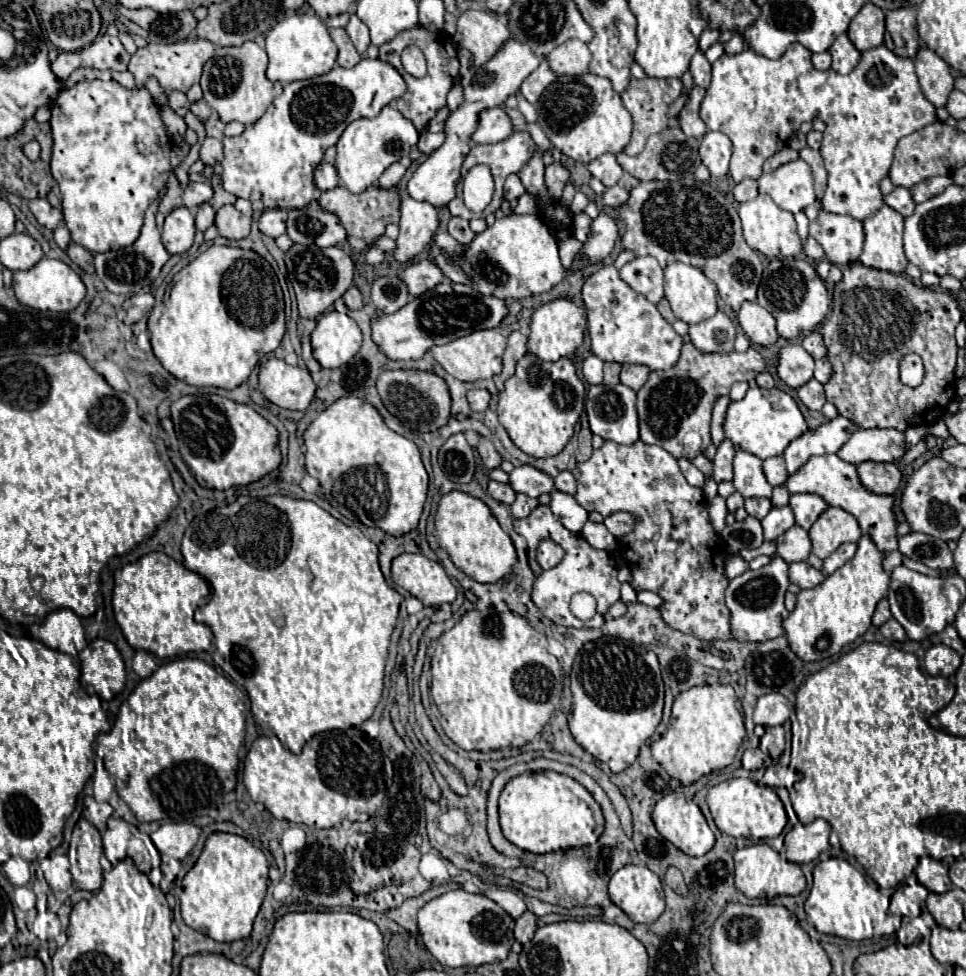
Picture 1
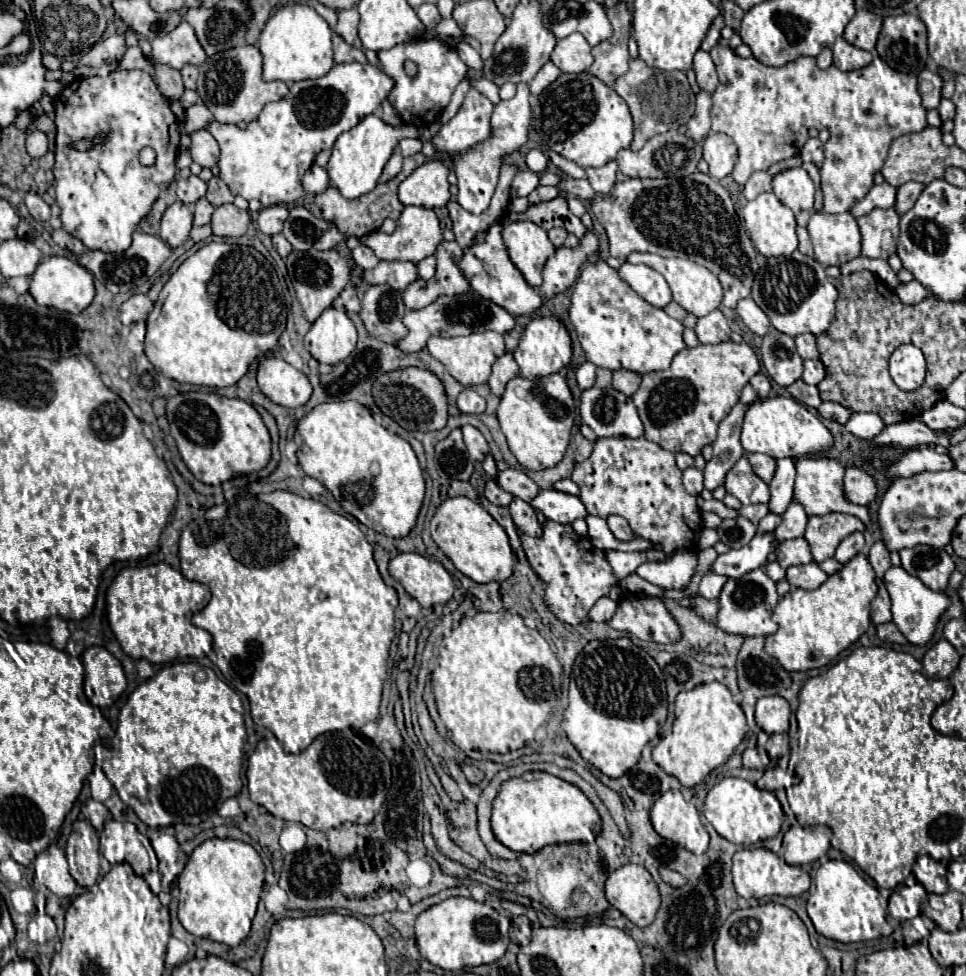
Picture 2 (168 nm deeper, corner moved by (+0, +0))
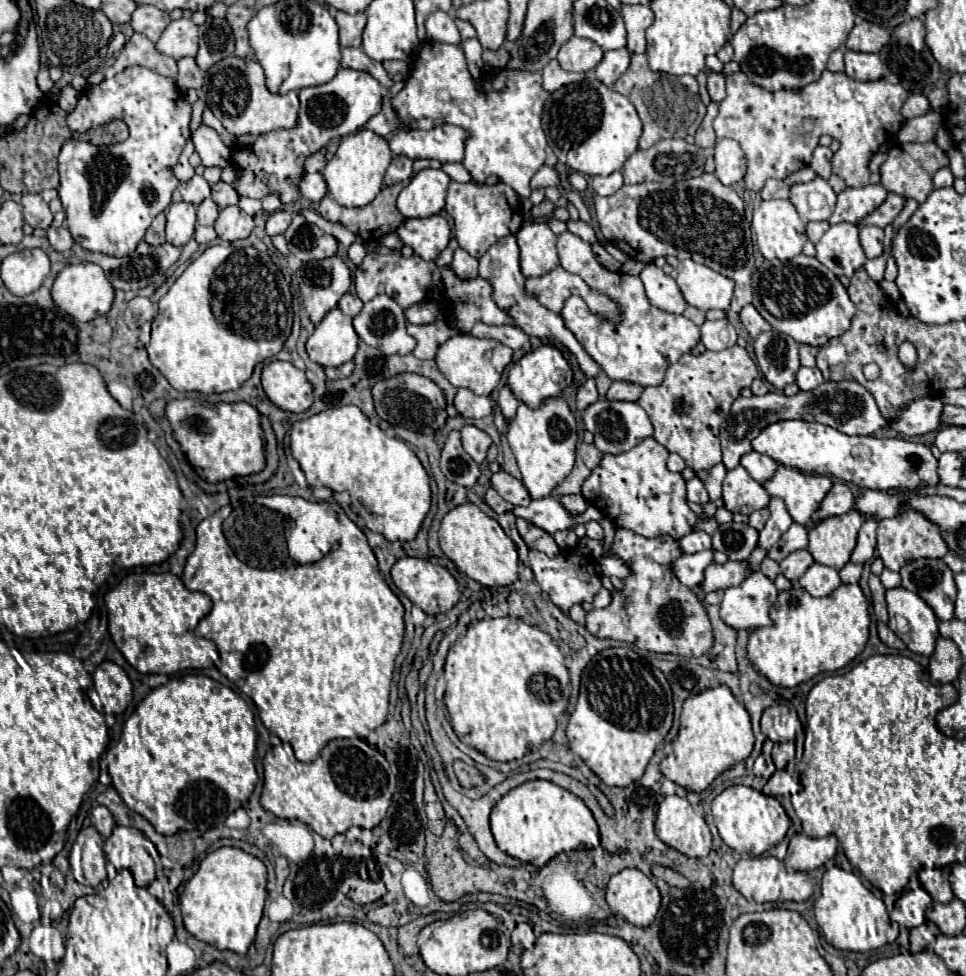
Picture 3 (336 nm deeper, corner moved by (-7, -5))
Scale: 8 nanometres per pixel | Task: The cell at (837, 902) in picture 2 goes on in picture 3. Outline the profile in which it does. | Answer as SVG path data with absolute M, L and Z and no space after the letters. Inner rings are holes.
M830 867L822 877L820 899L814 903L814 913L818 927L822 929L826 941L842 951L870 951L886 943L892 943L898 935L892 935L892 923L884 901L868 889L860 877L852 871L840 867Z

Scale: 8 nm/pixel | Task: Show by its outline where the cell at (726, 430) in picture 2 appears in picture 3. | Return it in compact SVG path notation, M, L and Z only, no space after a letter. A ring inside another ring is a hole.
M840 381L840 383L824 383L814 391L800 391L794 397L786 397L784 393L766 393L762 397L738 397L730 409L730 415L724 419L720 427L720 443L722 443L722 463L730 471L740 465L742 455L750 451L750 441L764 429L764 425L782 419L804 419L816 421L822 425L830 425L848 435L872 435L876 429L882 427L882 415L874 397L856 381Z

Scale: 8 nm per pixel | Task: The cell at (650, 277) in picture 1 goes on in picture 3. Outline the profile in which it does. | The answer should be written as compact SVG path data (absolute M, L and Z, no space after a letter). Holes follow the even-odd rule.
M648 263L642 273L640 273L640 279L644 283L644 289L646 289L646 297L648 301L666 311L666 313L674 313L674 315L680 315L686 307L686 301L676 285L676 281L666 275L660 267L656 267L654 263Z

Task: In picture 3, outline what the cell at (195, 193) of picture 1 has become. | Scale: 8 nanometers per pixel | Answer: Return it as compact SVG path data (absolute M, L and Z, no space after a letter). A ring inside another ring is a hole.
M194 175L190 181L182 183L178 189L182 193L182 199L186 203L192 203L192 205L200 205L206 197L210 197L210 185L200 175Z

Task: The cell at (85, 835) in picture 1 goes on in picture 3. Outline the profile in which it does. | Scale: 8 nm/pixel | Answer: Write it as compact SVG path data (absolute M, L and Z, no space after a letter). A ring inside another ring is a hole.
M94 827L82 829L74 845L80 845L80 865L88 885L97 888L106 879L106 857L102 851L104 839Z

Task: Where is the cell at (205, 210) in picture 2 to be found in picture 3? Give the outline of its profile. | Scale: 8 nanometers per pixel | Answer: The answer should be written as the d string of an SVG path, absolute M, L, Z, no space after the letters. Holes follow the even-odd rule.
M204 199L200 205L198 205L198 223L200 225L214 225L214 221L218 219L218 205L212 201L212 199Z

